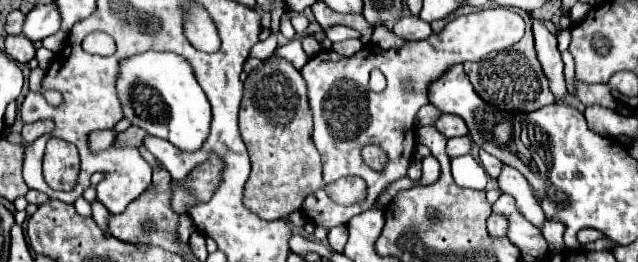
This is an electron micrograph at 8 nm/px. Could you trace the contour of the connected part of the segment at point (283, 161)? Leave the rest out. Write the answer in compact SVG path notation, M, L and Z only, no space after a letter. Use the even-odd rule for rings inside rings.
M272 54L244 82L240 134L248 148L252 172L244 186L244 206L264 220L286 218L300 210L304 198L324 186L320 154L310 138L312 112L306 82L292 62Z

